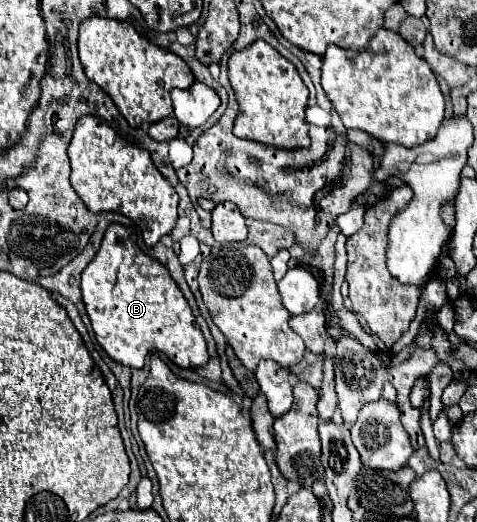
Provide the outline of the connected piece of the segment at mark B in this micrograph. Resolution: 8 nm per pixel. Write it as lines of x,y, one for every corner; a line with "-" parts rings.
112,223
106,229
96,257
88,263
88,267
82,273
80,289
82,289
82,301
86,307
86,315
92,323
96,341
100,343
100,347
106,351
110,359
134,369
142,369
146,353
150,349
156,349
166,353
168,359
182,369
196,369
206,365
208,361
206,341
200,327
194,321
190,305
186,303
176,281
170,277
168,269
138,249
136,233
132,227

